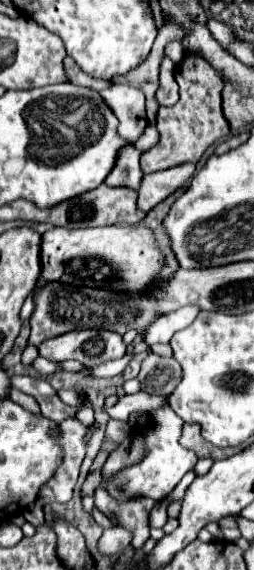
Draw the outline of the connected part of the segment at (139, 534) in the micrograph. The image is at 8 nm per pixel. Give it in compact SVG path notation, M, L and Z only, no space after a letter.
M100 485L94 497L96 497L96 507L102 513L106 513L118 525L134 533L132 545L136 547L138 553L142 553L144 543L150 539L150 511L158 501L152 501L150 497L136 497L132 501L116 501L106 491L106 485Z

